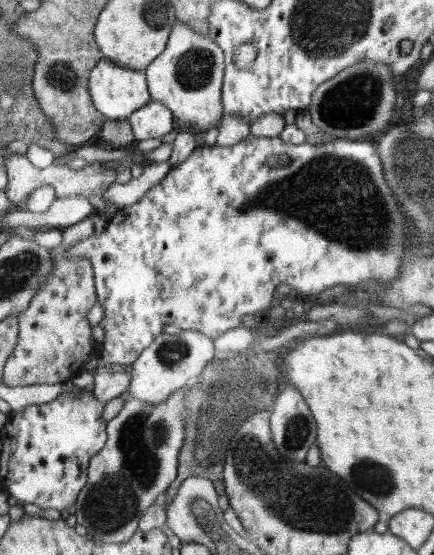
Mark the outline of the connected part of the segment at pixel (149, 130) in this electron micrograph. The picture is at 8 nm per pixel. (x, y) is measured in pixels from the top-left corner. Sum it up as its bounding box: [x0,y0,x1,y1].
[129,101,175,141]

